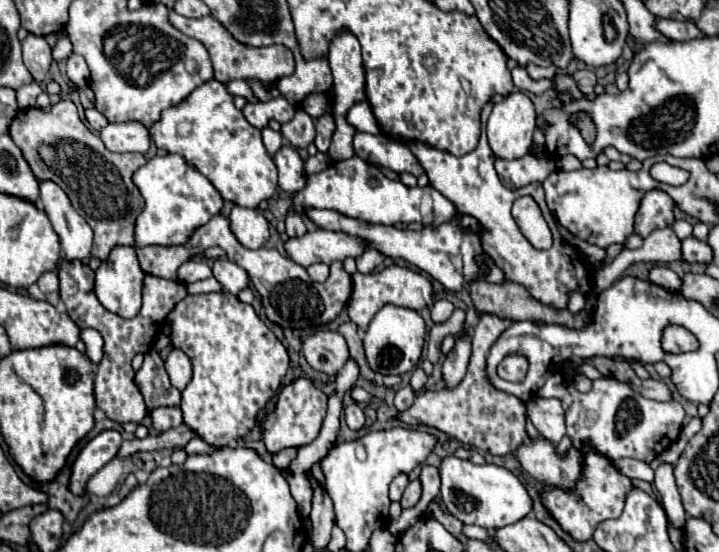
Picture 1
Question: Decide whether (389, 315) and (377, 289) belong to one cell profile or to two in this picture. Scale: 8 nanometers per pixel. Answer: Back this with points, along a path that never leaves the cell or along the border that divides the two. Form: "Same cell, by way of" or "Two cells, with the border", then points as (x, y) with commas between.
Two cells, with the border (365, 331), (368, 329), (372, 318), (386, 304), (419, 311)

